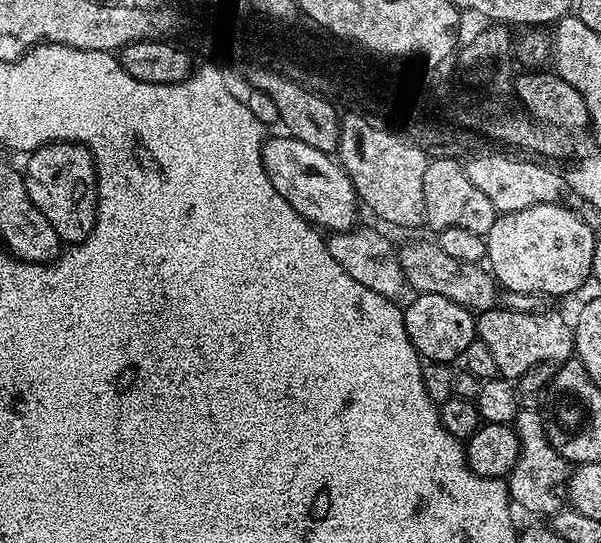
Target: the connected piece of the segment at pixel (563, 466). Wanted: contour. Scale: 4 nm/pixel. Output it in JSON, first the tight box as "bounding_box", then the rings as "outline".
{"bounding_box":[507,408,571,518],"outline":[[[521,408],[515,421],[517,437],[519,438],[519,458],[512,472],[507,477],[507,487],[514,505],[517,504],[525,512],[534,512],[534,517],[548,518],[554,516],[563,507],[562,495],[571,475],[571,465],[551,446],[545,433],[544,419],[537,408]]]}

